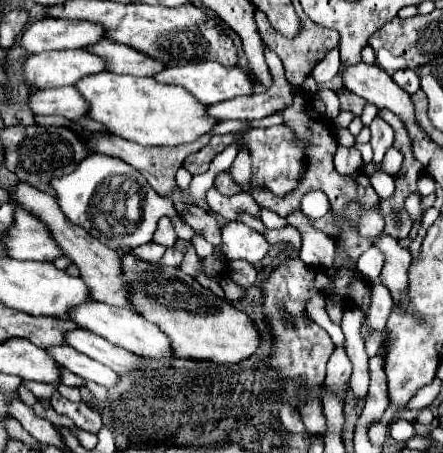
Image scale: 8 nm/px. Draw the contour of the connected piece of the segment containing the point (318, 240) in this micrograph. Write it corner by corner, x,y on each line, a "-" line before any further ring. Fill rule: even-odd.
293,213
287,217
287,221
301,231
303,237
303,247
301,247
301,259
309,267
319,267
319,269
329,269
335,261
335,239
327,237
323,231
313,229
301,213

